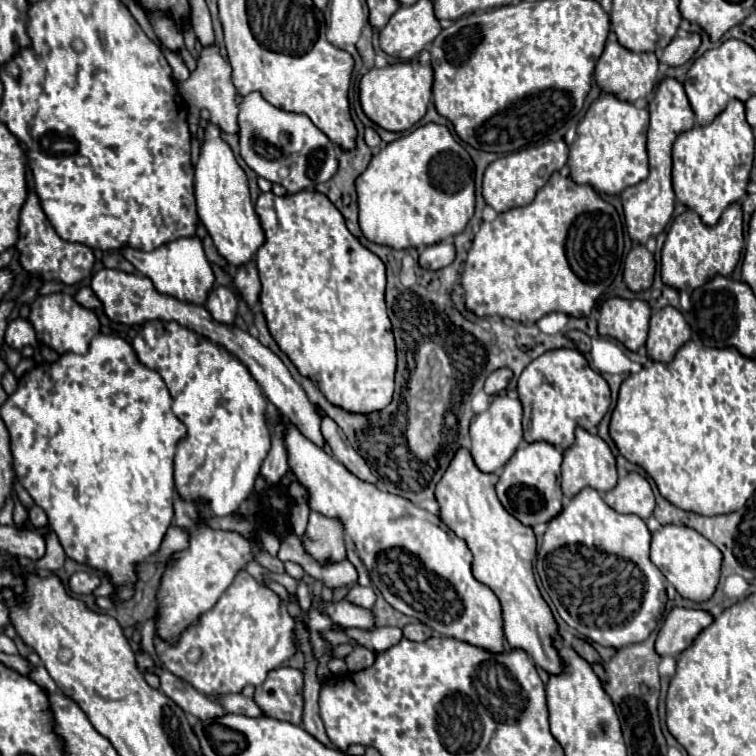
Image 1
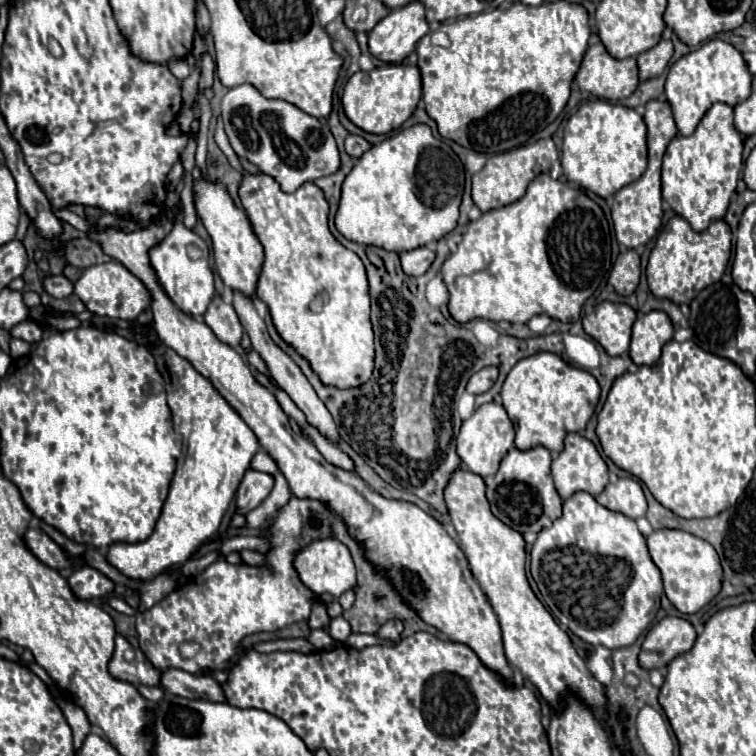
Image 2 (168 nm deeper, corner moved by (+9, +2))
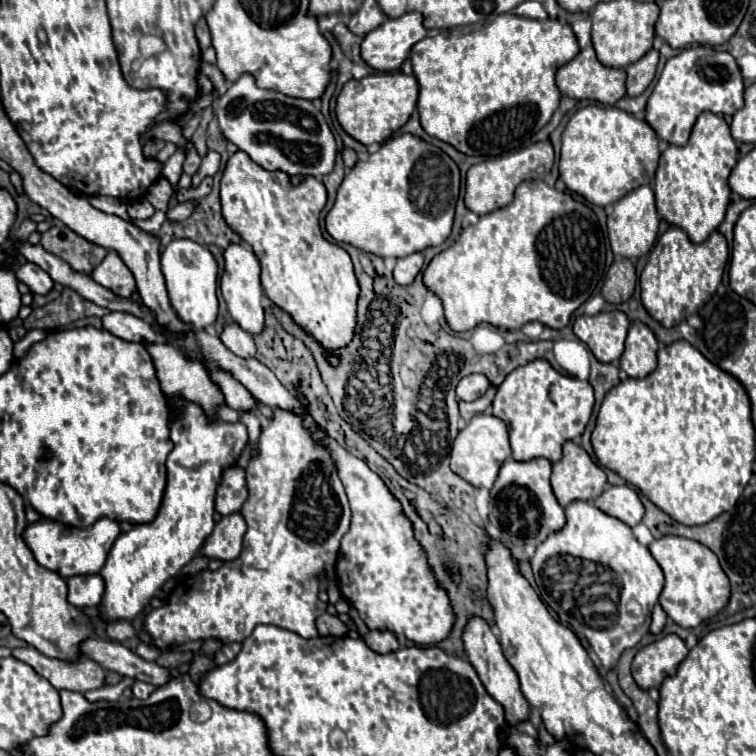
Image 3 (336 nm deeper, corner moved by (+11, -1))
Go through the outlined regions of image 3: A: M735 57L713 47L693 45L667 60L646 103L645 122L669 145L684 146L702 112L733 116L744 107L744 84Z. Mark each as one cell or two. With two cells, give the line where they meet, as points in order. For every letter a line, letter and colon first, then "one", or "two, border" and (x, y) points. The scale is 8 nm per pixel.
A: one

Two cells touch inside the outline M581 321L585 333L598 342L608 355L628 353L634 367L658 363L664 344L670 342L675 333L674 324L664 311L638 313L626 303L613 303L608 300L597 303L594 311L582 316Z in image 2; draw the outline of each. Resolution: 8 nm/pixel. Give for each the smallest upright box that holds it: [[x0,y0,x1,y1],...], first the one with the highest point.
[[582,300,638,355],[628,311,675,367]]

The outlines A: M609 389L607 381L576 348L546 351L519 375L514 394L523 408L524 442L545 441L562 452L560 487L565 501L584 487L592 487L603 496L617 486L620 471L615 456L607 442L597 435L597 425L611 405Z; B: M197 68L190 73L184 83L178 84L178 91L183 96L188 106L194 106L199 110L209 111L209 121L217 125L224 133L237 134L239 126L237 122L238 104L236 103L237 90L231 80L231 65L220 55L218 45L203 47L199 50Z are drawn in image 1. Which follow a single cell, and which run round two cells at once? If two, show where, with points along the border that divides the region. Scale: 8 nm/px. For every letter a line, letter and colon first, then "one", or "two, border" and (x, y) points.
A: two, border (596, 434), (578, 426), (573, 432), (572, 443), (562, 452)
B: one

